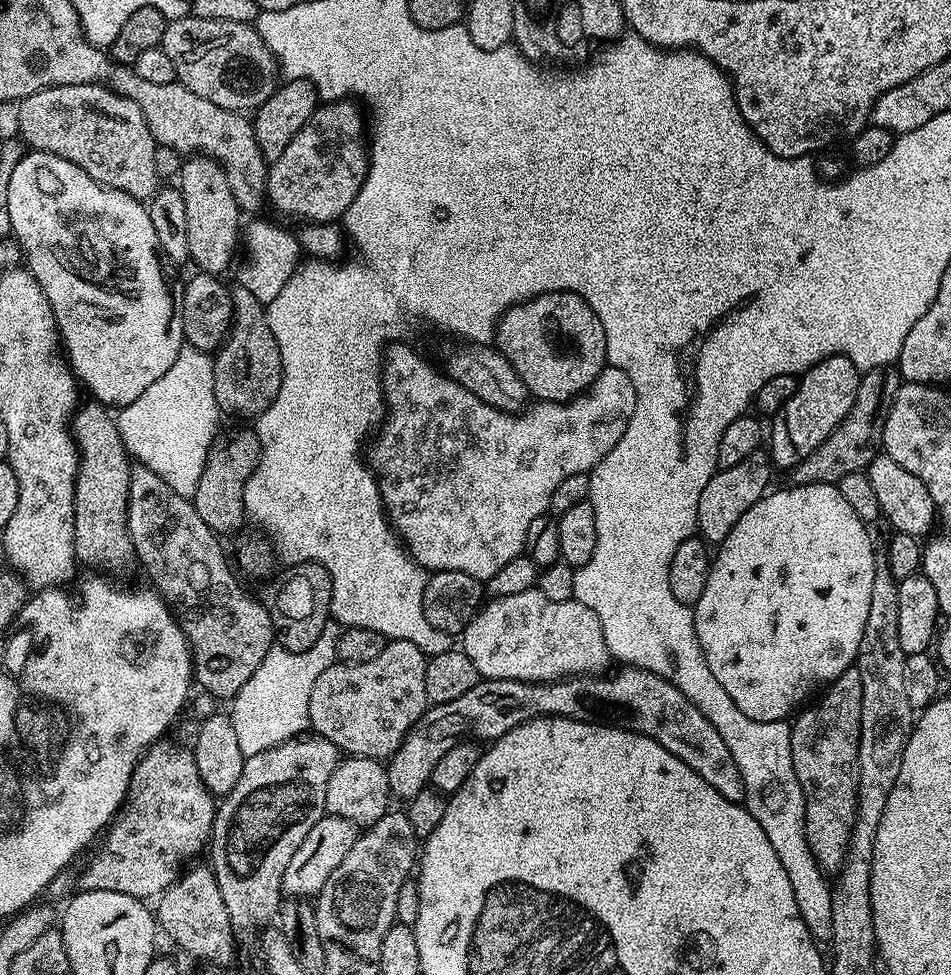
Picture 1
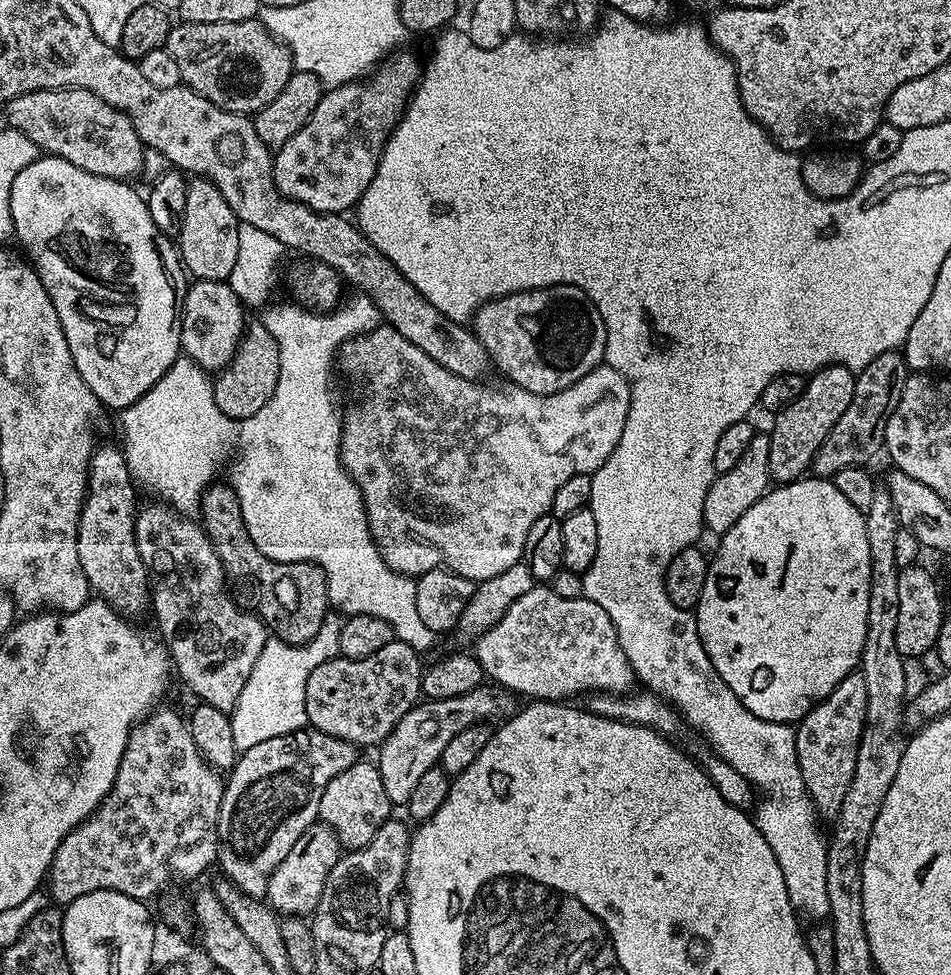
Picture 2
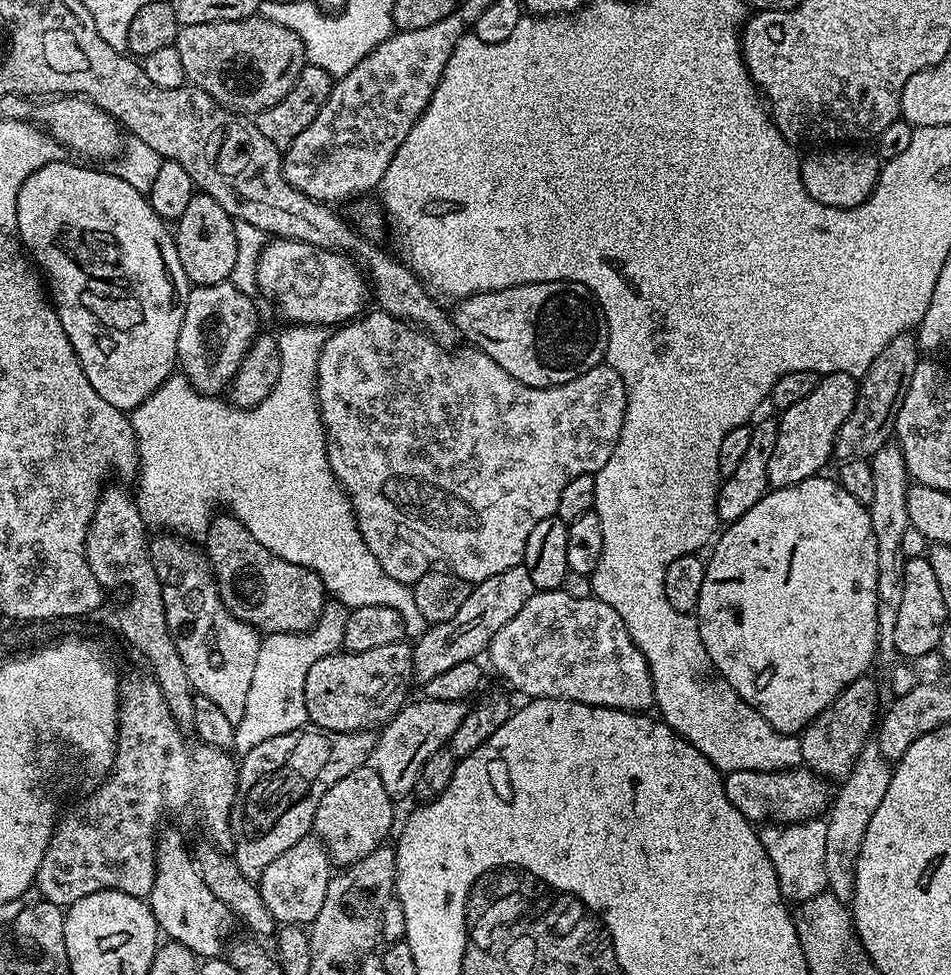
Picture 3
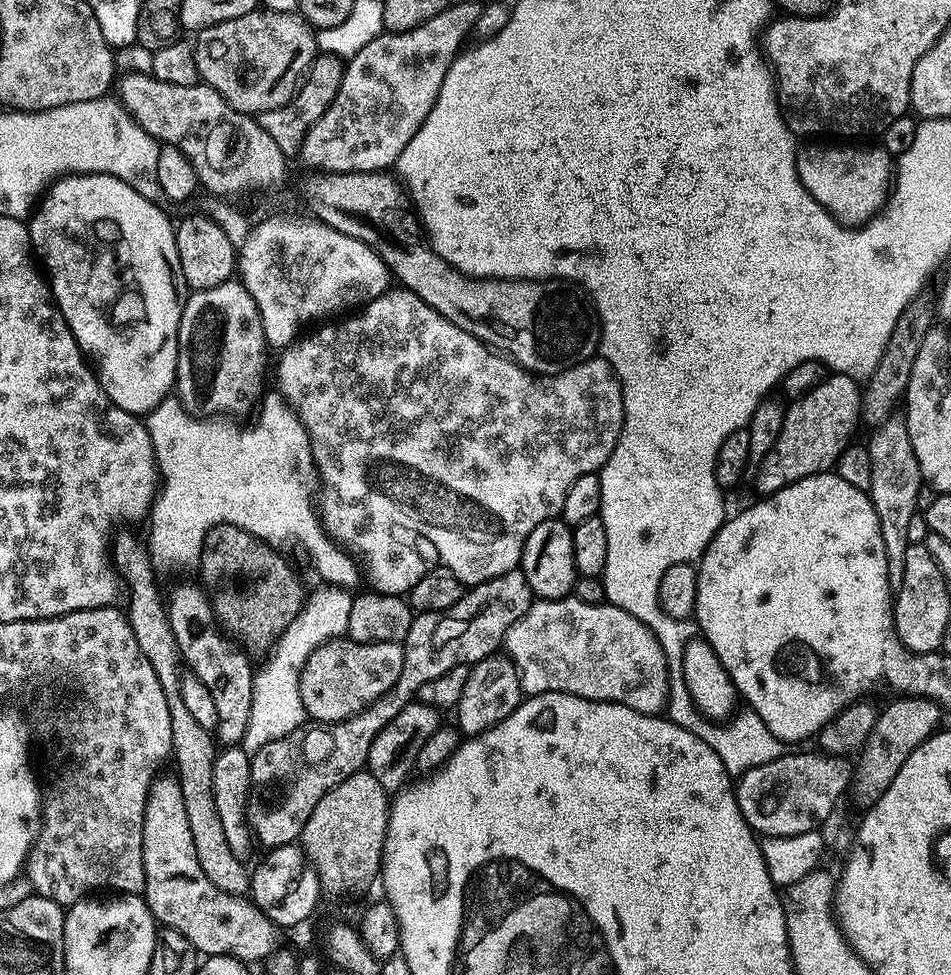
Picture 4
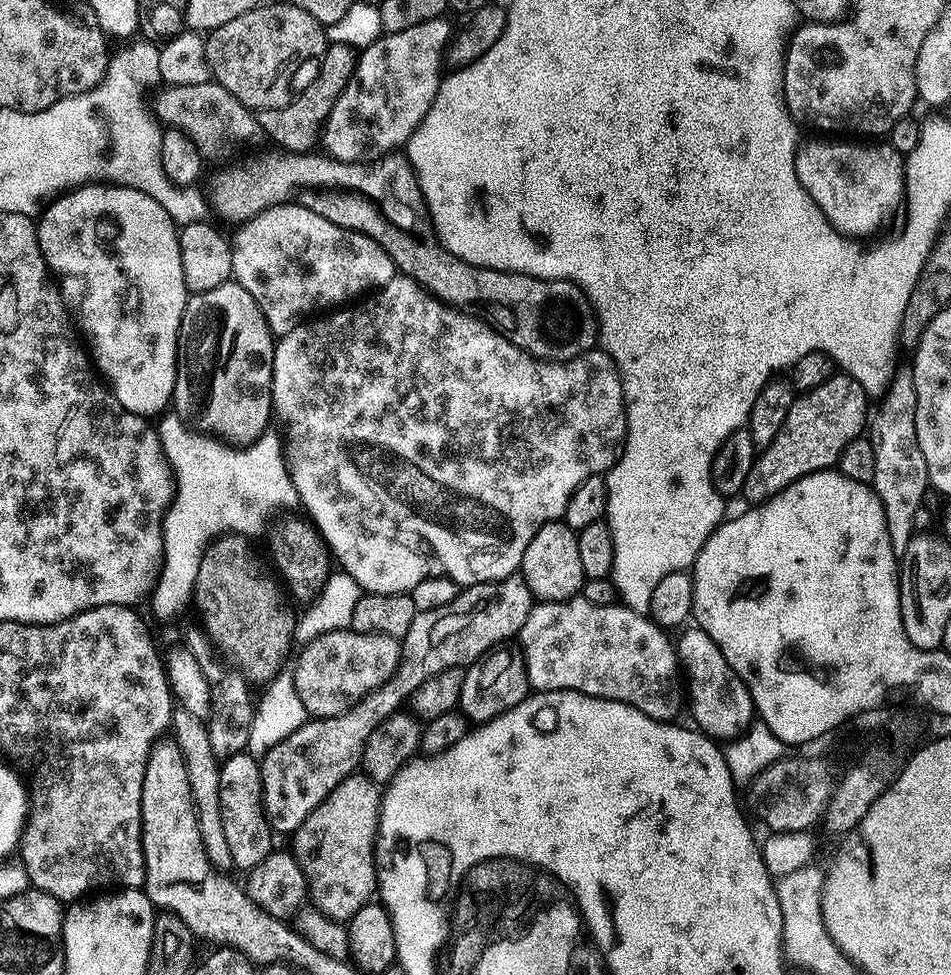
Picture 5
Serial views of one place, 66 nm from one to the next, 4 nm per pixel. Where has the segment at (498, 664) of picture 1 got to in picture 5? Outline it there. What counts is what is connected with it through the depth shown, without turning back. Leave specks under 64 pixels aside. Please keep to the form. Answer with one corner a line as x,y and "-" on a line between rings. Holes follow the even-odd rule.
583,598
540,602
520,628
519,655
524,657
529,685
537,692
581,692
642,710
655,720
671,721
676,712
676,700
672,697
672,675
677,675
678,661
669,633
643,612
635,612
623,603
594,606

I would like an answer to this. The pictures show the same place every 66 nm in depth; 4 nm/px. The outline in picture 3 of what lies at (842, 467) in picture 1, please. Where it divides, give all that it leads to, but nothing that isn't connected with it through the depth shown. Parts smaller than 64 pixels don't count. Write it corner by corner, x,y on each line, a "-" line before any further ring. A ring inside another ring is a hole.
911,331
899,332
890,338
890,342
886,342
886,347
878,353
878,358
870,362
870,370
859,377
854,410
850,410
850,418
842,422
832,447
837,461
868,460
883,444
893,439
900,403
904,401
910,378
914,378
914,370
921,359
920,343

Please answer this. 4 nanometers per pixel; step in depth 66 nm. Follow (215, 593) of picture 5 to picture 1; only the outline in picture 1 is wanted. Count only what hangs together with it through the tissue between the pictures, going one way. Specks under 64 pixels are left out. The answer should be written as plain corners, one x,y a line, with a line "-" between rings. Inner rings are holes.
255,427
228,428
225,432
212,436
212,445
208,451
206,462
202,466
202,474
198,478
198,486
190,497
194,510
217,534
232,532
243,520
244,491
250,474
254,472
260,461
260,440
256,437
-
311,562
290,564
283,570
285,572
277,571
267,581
269,584
266,603
272,619
274,636
281,648
308,650
318,641
332,607
332,579
326,566

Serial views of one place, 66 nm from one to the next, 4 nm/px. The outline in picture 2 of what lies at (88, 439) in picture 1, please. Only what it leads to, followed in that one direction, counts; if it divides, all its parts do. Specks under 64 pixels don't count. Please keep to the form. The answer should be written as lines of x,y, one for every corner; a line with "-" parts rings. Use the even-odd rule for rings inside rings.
101,443
88,464
88,490
78,522
78,562
88,579
88,587
99,599
125,618
137,618
150,608
148,568
138,554
136,541
137,485
123,451

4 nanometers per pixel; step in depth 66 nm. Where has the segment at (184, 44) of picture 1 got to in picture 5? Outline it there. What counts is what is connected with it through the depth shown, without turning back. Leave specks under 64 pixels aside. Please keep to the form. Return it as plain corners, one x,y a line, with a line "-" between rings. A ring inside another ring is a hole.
295,2
261,3
259,8
207,33
204,54
211,79
250,110
281,108
294,95
292,79
307,60
323,56
326,28

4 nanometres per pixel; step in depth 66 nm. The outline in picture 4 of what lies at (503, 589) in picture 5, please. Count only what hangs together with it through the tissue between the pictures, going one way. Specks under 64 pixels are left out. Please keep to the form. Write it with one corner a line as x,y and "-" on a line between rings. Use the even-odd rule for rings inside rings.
513,570
471,585
450,610
413,615
410,634
402,642
402,674
398,674
398,682
390,691
366,710
337,724
317,723
309,732
307,727
298,727
251,753
252,789
248,792
246,823
254,840
256,835
264,850
299,841
300,831
310,814
314,814
314,806
318,806
322,794
367,765
374,738
407,704
417,699
422,686
434,682
434,678
442,678
454,666
471,666
493,655
503,645
506,630
526,615
533,603
530,582
526,582
523,572

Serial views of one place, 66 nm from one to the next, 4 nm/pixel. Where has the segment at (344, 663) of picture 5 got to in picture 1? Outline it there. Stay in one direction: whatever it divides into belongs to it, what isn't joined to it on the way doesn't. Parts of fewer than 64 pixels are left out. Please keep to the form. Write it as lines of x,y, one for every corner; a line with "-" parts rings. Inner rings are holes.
388,640
378,658
357,664
332,663
310,691
309,722
317,736
334,742
341,753
387,761
430,707
426,694
428,657
414,642

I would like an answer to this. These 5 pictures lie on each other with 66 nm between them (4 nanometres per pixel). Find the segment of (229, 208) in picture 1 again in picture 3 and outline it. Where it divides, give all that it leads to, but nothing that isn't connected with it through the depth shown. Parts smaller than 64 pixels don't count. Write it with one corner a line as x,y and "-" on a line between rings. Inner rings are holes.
202,191
192,195
182,218
174,224
178,262
182,262
189,285
201,288
229,283
238,253
234,226
235,220
226,214
226,210
222,210
222,206
218,206
218,202
214,202
214,198

